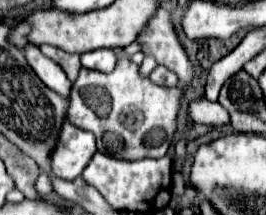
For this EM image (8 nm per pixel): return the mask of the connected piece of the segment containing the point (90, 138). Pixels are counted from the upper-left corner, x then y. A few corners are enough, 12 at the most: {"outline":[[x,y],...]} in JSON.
{"outline":[[63,124],[55,176],[77,178],[97,152],[95,136]]}

